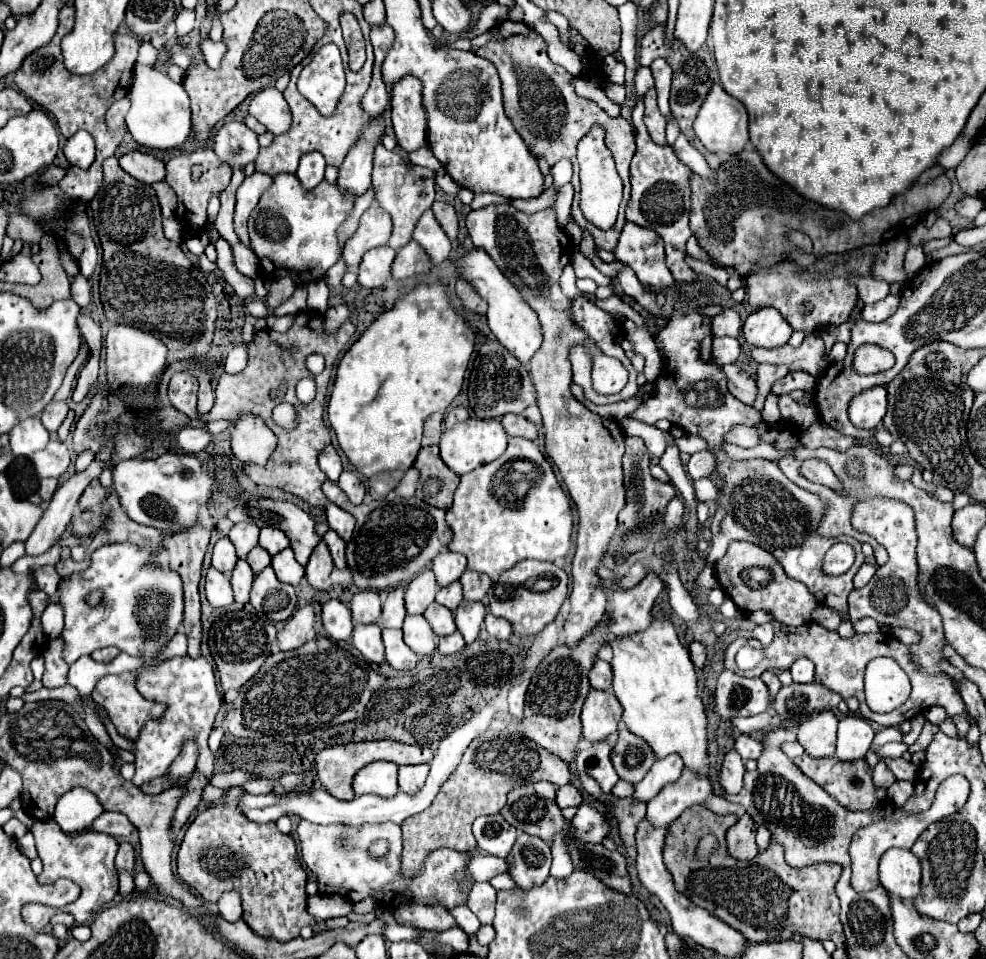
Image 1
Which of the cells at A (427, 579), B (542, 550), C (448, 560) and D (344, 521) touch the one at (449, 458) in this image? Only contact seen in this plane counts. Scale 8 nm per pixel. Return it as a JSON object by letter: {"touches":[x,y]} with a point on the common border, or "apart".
{"A":"apart","B":{"touches":[489,461]},"C":"apart","D":"apart"}

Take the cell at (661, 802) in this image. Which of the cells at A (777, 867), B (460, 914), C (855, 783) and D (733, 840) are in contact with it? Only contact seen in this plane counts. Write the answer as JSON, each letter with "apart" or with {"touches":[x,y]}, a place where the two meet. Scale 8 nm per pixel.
{"A":{"touches":[686,810]},"B":"apart","C":"apart","D":"apart"}

